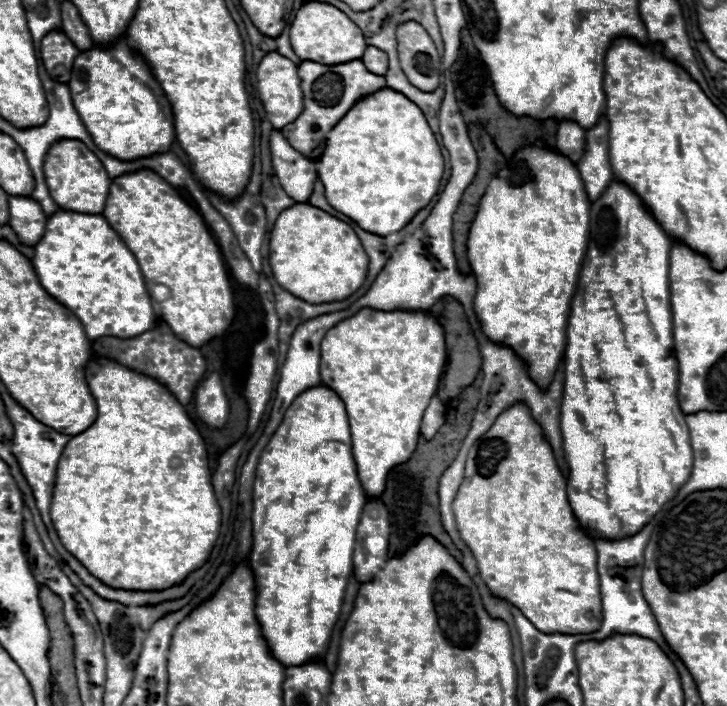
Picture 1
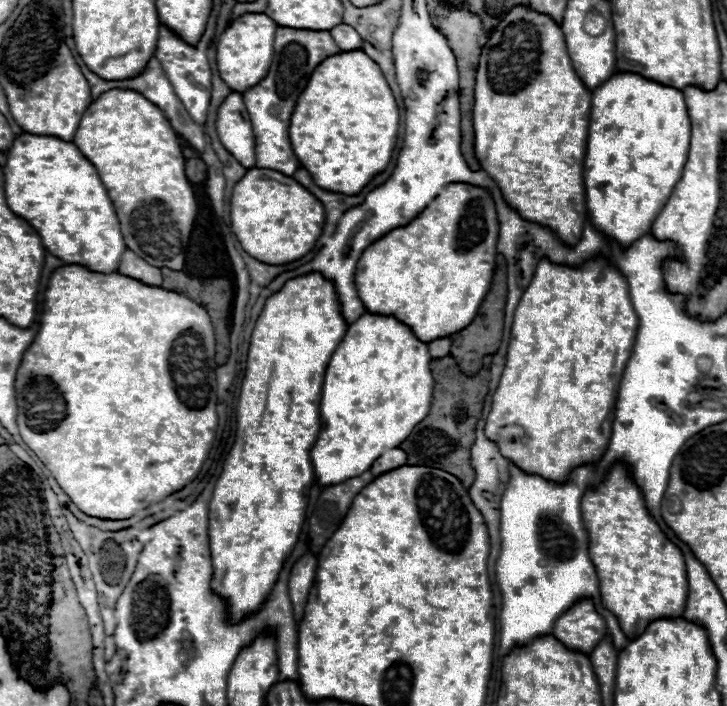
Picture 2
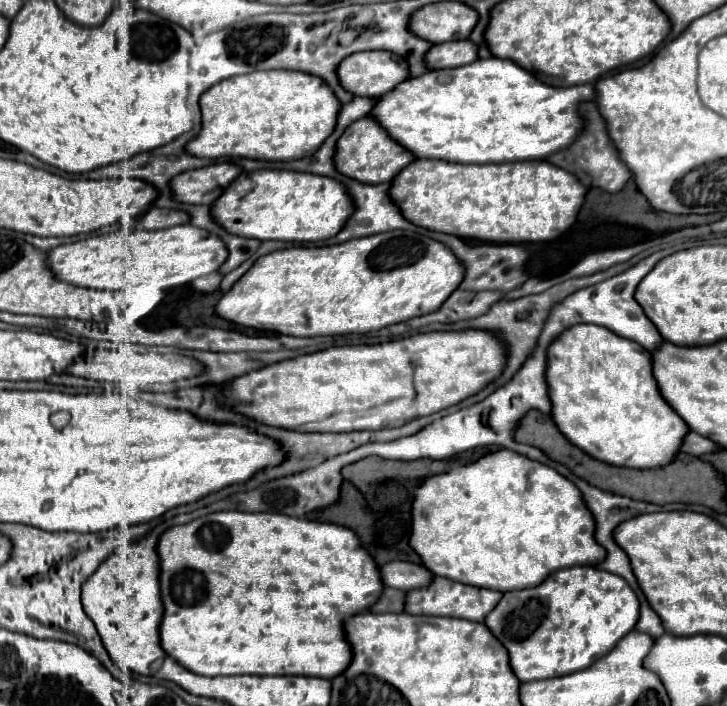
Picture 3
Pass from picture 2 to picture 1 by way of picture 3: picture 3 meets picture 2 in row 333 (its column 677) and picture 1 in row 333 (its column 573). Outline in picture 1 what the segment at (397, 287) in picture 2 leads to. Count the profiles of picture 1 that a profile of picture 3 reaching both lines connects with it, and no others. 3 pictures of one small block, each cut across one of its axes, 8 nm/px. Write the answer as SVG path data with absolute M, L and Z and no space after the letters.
M364 308L354 314L350 320L336 324L326 332L322 340L322 358L320 358L320 378L322 384L332 388L344 402L350 434L352 434L352 452L358 468L358 480L366 498L380 498L386 490L388 472L410 460L420 438L420 424L430 398L438 388L446 362L446 344L444 330L428 312L382 312Z

